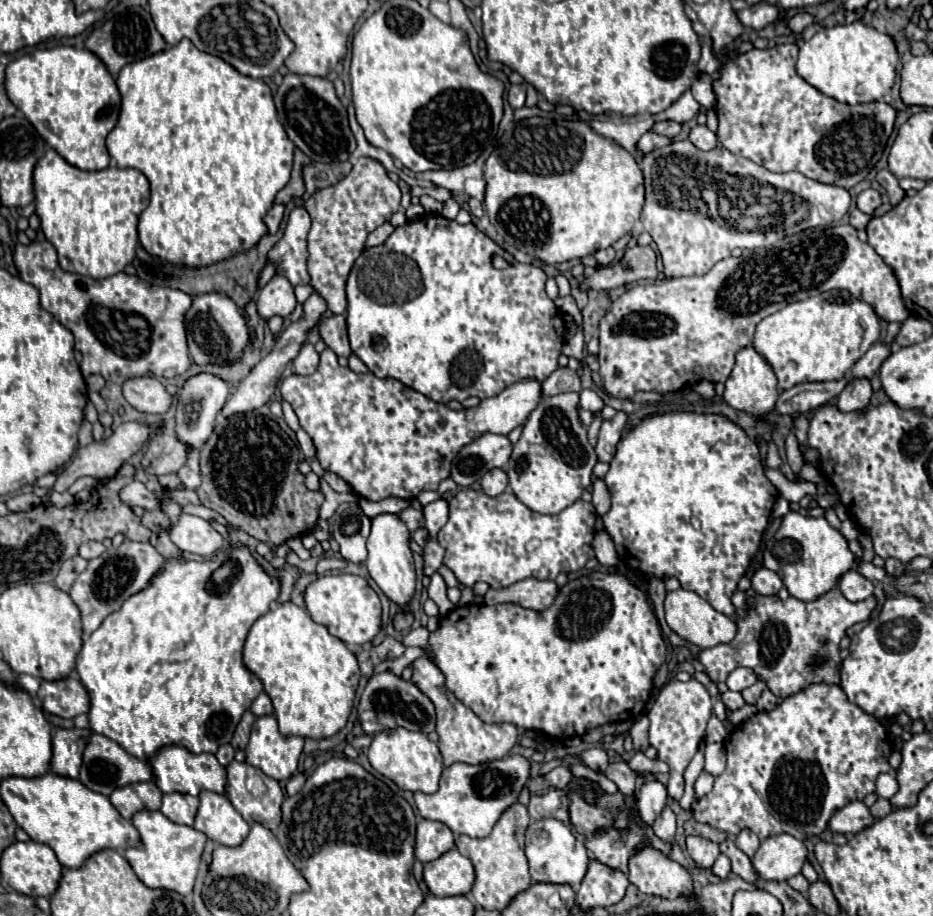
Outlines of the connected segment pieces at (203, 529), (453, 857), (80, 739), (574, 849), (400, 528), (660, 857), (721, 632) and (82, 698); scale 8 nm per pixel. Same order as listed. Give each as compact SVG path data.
M182 513L180 521L170 529L170 539L178 549L204 557L210 557L224 545L222 535L208 521L186 513Z
M452 849L424 865L424 883L438 897L466 895L474 883L472 861Z
M56 729L52 737L52 761L50 769L56 775L76 779L82 763L82 751L86 745L86 739L90 735L90 729Z
M558 819L532 821L526 829L526 857L530 875L536 883L568 883L578 887L588 871L588 853L584 843Z
M378 515L372 519L372 533L366 543L368 547L366 567L370 571L370 577L384 591L384 595L398 607L408 607L416 595L416 571L412 551L408 547L408 537L410 533L406 525L398 519L398 515Z
M644 847L630 859L628 879L642 893L666 899L692 895L694 891L690 873L654 847Z
M678 589L678 591L672 591L666 595L666 603L664 603L664 609L666 609L666 623L668 627L680 635L682 639L686 639L688 643L696 645L698 649L710 649L710 647L716 647L716 645L722 645L722 643L728 643L736 637L736 621L714 611L710 607L708 601L704 601L702 597L698 597L696 593L692 591L684 591L684 589Z
M72 677L42 681L38 697L48 713L64 719L74 719L76 715L88 713L88 691L78 679Z

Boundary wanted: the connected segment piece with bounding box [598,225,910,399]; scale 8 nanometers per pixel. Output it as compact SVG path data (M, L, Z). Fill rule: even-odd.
M836 225L836 227L816 227L816 229L806 229L806 231L800 231L800 233L796 233L796 235L792 235L792 237L786 237L786 239L782 239L776 247L772 247L772 249L758 249L758 251L754 251L752 255L748 255L748 257L728 257L728 259L722 259L722 261L718 261L714 267L712 267L712 271L710 273L706 273L706 275L700 275L700 277L678 277L678 279L670 279L670 281L662 281L662 283L644 283L644 285L636 285L634 289L630 289L630 291L626 291L622 297L618 297L616 301L614 301L614 305L612 305L612 309L604 315L604 319L600 321L600 353L598 353L598 361L600 361L600 375L602 375L602 379L604 379L604 391L608 393L608 395L612 395L612 397L618 397L618 399L632 399L632 395L636 395L638 391L656 391L656 393L668 393L668 391L678 391L678 389L682 389L682 387L688 387L688 385L696 385L698 381L702 381L702 379L706 379L706 381L710 381L710 383L724 383L728 377L730 377L730 371L732 371L732 367L734 367L734 355L738 353L738 349L742 349L744 345L748 345L750 341L752 341L752 335L754 335L754 329L756 329L756 325L764 319L764 317L768 317L768 315L772 315L772 313L776 313L776 311L780 311L780 309L784 309L786 305L790 305L790 303L796 303L796 301L802 301L802 299L808 299L808 297L814 297L814 295L820 295L820 293L824 293L824 291L832 291L832 289L846 289L846 291L850 291L854 297L858 297L858 299L862 299L862 301L866 301L866 303L870 303L872 307L874 307L874 311L876 311L876 315L878 317L882 317L882 319L886 319L886 321L904 321L910 313L908 313L908 309L904 307L904 303L902 303L902 295L900 295L900 287L898 287L898 281L896 281L896 277L894 277L894 273L892 273L892 269L882 261L882 257L868 245L868 243L862 243L860 239L858 239L858 235L856 235L856 229L852 227L852 225Z

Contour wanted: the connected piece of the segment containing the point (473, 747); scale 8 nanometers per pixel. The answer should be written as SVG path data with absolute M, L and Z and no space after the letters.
M426 657L416 659L412 665L414 665L412 681L436 705L436 715L438 715L436 731L440 735L438 747L440 747L440 753L444 757L446 767L452 765L452 763L458 763L458 761L478 765L478 763L502 759L502 757L506 757L510 753L510 749L518 743L518 729L512 723L484 723L460 699L456 699L456 695L450 689L446 689L444 675L440 673L440 669L430 659L426 659Z

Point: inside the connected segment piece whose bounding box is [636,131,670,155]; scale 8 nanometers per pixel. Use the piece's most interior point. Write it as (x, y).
(648, 141)

